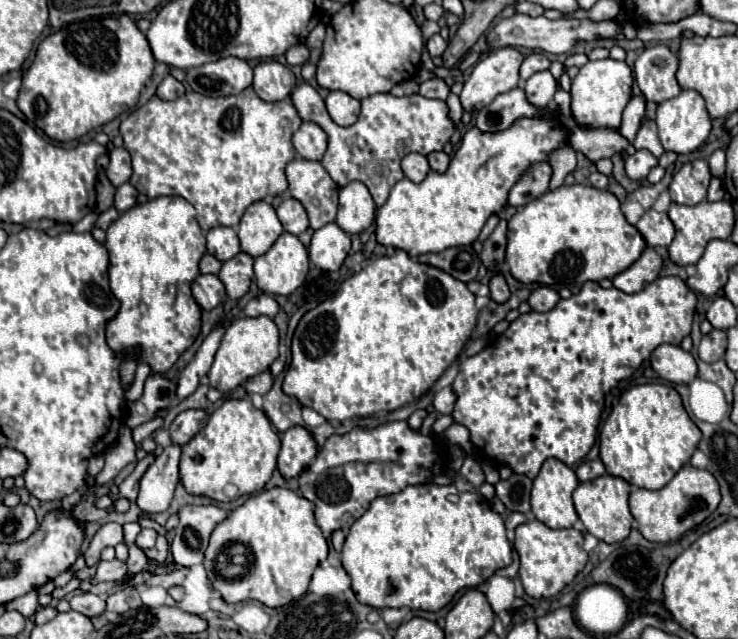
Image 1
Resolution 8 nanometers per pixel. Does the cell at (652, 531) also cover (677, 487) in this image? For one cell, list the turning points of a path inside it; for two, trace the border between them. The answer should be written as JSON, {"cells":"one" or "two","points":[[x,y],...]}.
{"cells":"one","points":[[659,530]]}

